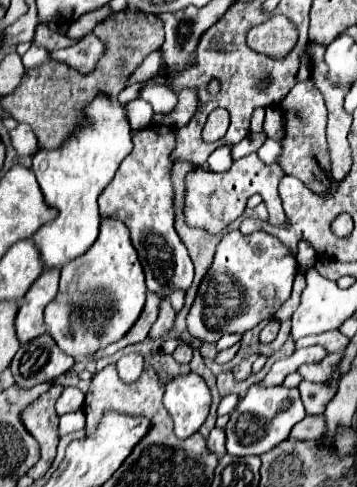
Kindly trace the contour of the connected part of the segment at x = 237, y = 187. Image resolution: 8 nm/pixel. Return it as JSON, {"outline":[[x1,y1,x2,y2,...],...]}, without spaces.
{"outline":[[236,161,226,173,214,173,204,169,194,169,186,175,186,223,190,227,208,229,212,235,222,233,224,227,228,227,236,217,242,215,246,209,248,197,254,193,260,193,268,211,270,211,270,223,282,225,286,221,282,201,278,195,278,183,284,177,282,171,276,171,274,165,266,165,262,161]]}

